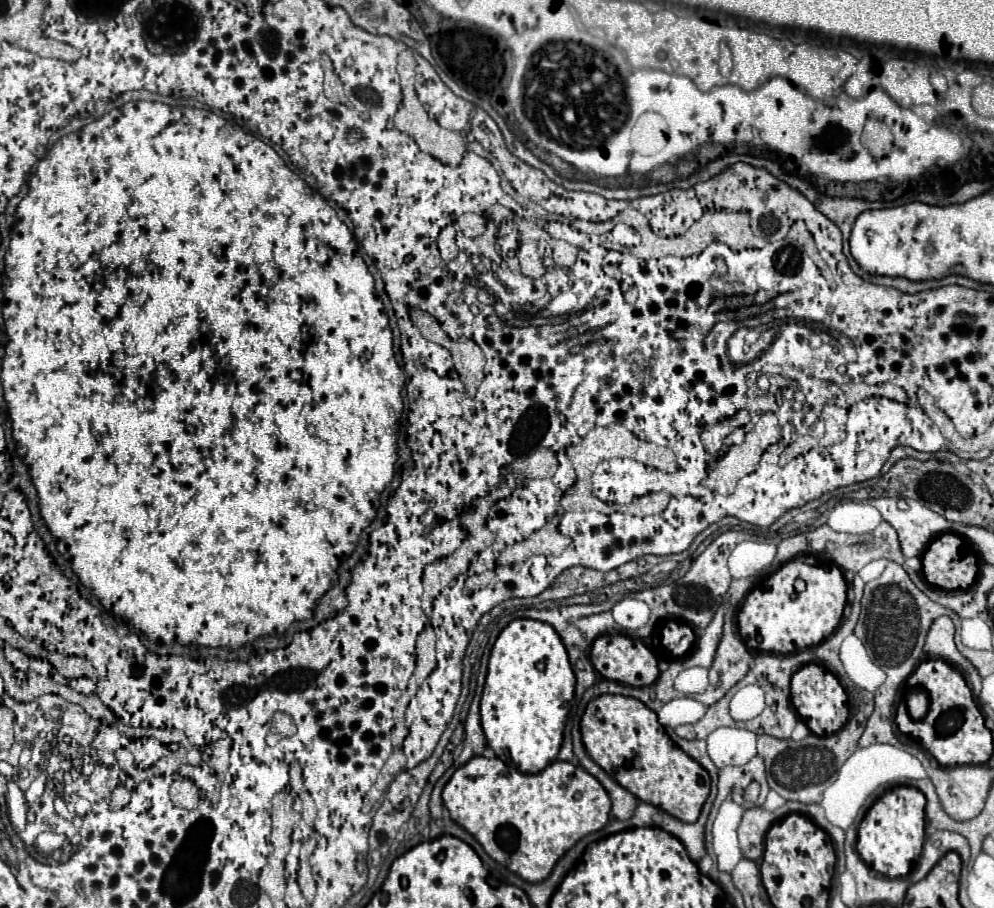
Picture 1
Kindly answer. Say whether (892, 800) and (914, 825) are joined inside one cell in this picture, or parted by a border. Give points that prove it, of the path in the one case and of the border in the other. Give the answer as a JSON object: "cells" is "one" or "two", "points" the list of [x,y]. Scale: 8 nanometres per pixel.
{"cells":"one","points":[[897,806],[900,812]]}

